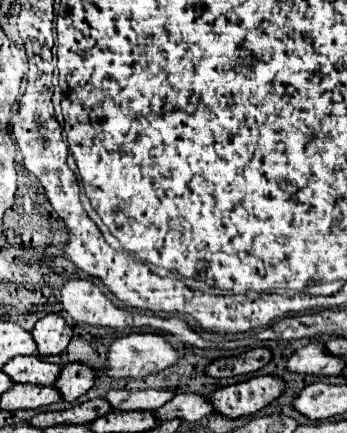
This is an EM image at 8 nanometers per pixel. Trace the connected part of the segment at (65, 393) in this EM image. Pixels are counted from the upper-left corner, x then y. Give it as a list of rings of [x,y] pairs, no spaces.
[[[68,363],[62,367],[54,387],[60,391],[60,397],[68,403],[82,397],[94,385],[94,371],[82,363]]]

